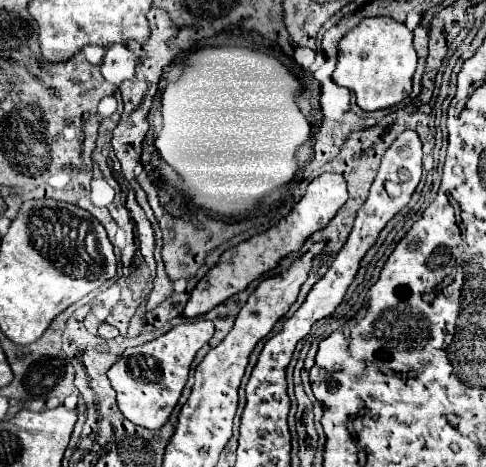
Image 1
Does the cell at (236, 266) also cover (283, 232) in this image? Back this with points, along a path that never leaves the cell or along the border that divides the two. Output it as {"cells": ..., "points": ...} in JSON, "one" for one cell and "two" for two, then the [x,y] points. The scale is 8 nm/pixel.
{"cells":"one","points":[[260,249]]}

